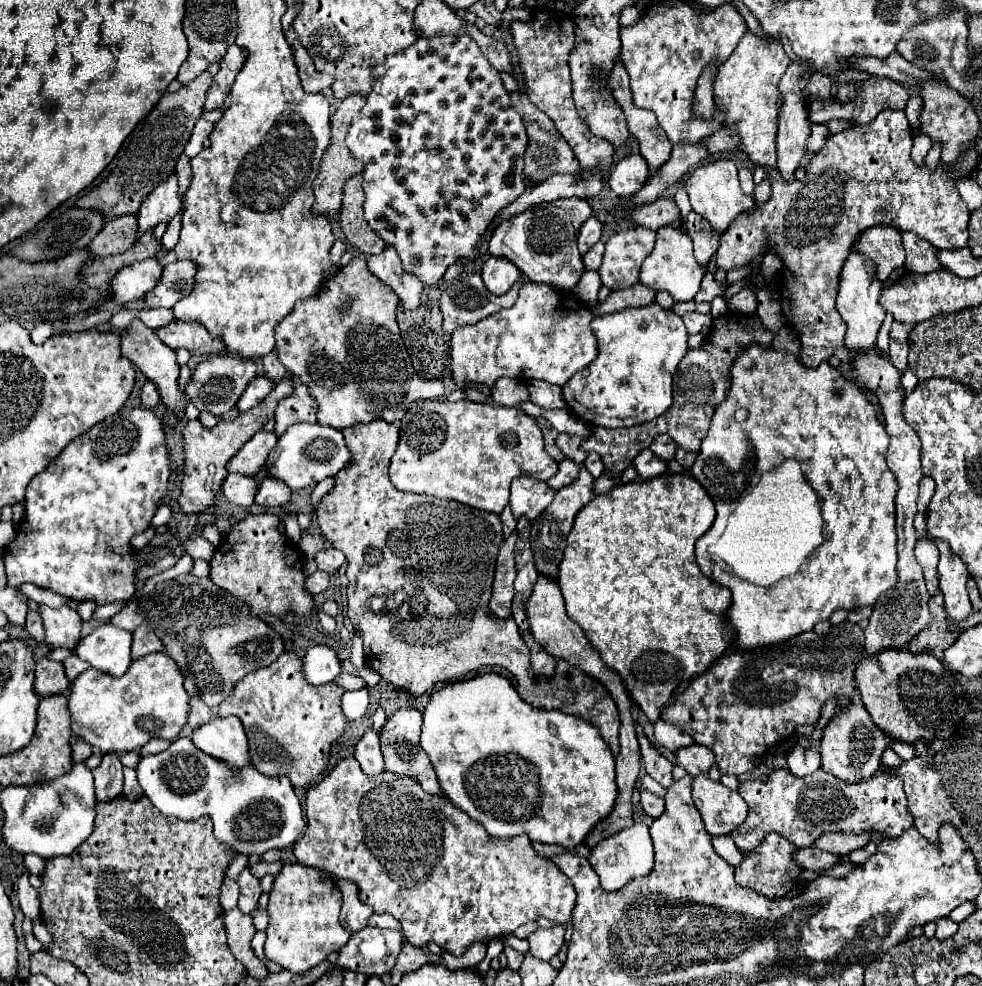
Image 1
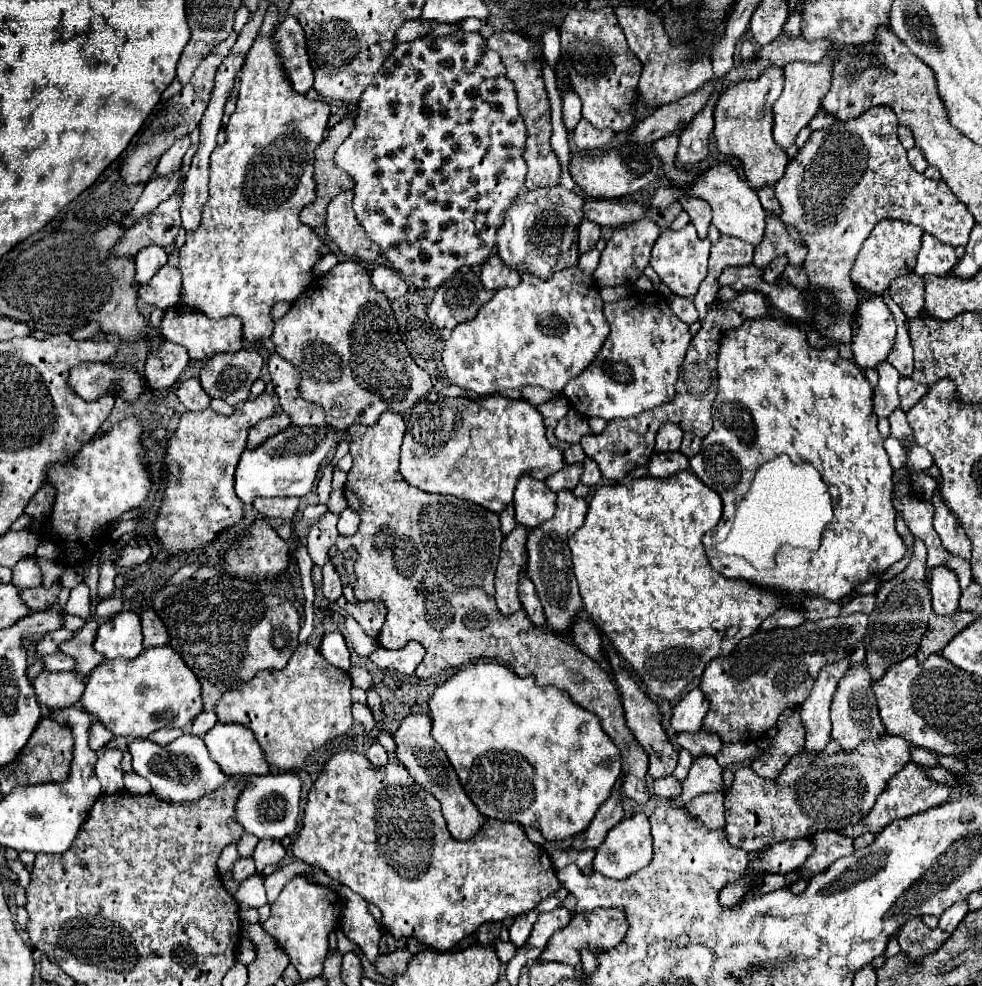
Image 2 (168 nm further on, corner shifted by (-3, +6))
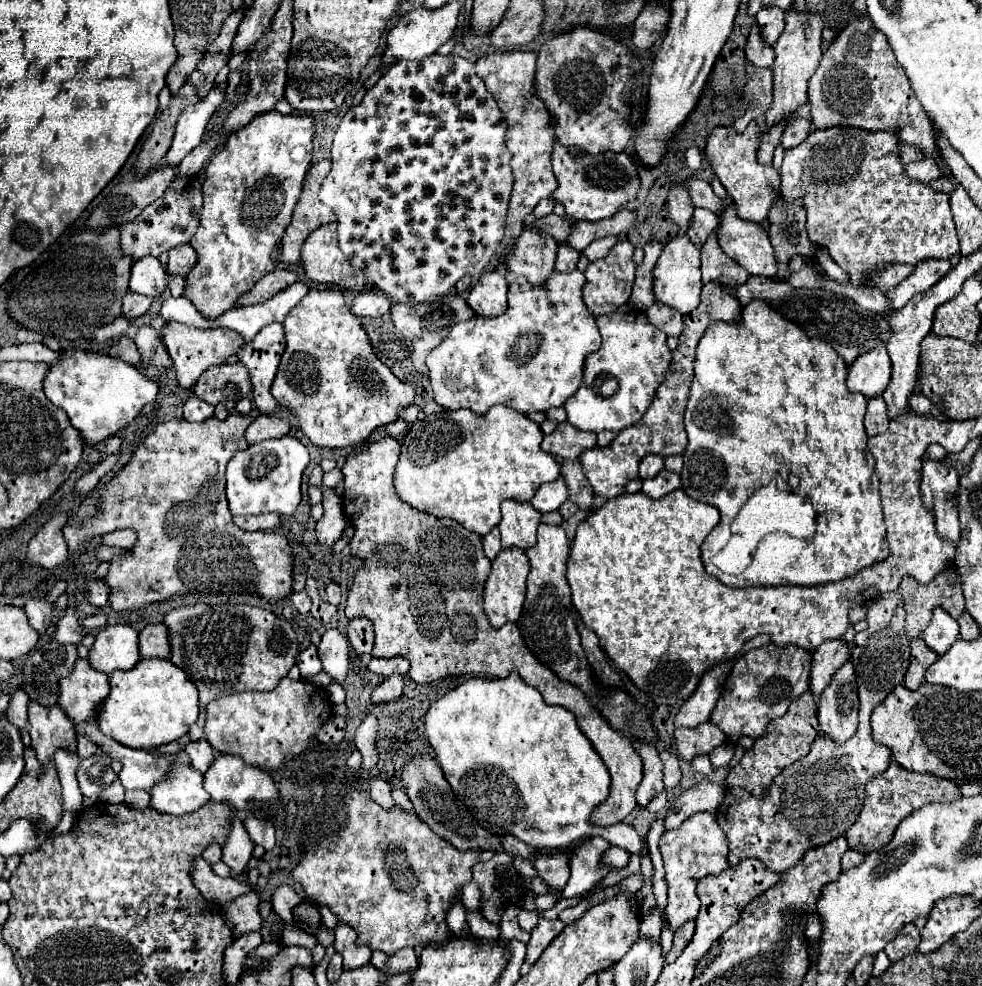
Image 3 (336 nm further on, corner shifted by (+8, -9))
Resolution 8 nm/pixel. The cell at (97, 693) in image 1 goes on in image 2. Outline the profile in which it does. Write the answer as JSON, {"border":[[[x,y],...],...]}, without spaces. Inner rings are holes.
{"border":[[[170,645],[142,651],[134,661],[114,659],[92,669],[80,699],[84,711],[94,715],[114,737],[148,737],[158,729],[186,727],[200,711],[200,683]]]}

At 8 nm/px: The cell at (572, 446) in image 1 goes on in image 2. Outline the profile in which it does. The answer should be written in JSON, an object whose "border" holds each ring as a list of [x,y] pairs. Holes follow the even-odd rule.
{"border":[[[574,409],[568,411],[566,417],[562,417],[554,429],[556,437],[560,441],[566,441],[566,443],[578,443],[580,437],[588,435],[590,433],[590,427],[588,427],[588,419],[582,417],[580,413],[576,413]]]}

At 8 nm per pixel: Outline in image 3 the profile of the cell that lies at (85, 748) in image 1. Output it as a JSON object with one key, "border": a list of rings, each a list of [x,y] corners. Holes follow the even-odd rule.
{"border":[[[79,736],[79,740],[77,740],[77,754],[79,754],[79,758],[89,758],[95,752],[97,752],[97,744],[91,742],[87,736]]]}

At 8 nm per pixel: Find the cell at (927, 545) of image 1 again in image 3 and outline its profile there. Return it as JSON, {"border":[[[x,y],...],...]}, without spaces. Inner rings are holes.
{"border":[[[935,608],[931,624],[923,632],[925,644],[933,652],[937,652],[937,656],[943,656],[957,638],[959,638],[957,620],[953,620],[943,608]]]}

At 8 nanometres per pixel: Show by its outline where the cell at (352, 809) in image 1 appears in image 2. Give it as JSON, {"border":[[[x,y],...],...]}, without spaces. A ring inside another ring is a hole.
{"border":[[[342,751],[342,753],[336,753],[324,767],[324,771],[318,775],[318,779],[314,781],[310,793],[308,793],[308,801],[306,801],[306,809],[304,809],[304,821],[302,821],[302,833],[298,833],[298,839],[294,841],[292,845],[292,853],[296,859],[308,863],[308,865],[314,865],[314,867],[320,867],[324,869],[330,877],[334,877],[336,881],[340,881],[342,885],[350,887],[352,891],[356,891],[358,895],[362,895],[368,903],[374,903],[380,911],[382,911],[382,923],[384,923],[384,929],[388,933],[392,933],[394,937],[416,937],[420,943],[424,945],[430,945],[434,949],[442,949],[442,951],[448,951],[452,949],[456,943],[460,943],[464,937],[470,937],[480,925],[488,923],[488,921],[504,921],[506,917],[518,917],[522,913],[528,913],[532,909],[538,907],[540,901],[544,901],[546,897],[552,897],[556,895],[556,891],[560,887],[564,887],[560,881],[558,881],[558,875],[554,871],[554,865],[552,865],[552,859],[550,855],[538,847],[536,843],[532,843],[526,833],[524,833],[524,827],[518,825],[518,823],[504,823],[504,821],[496,821],[496,819],[486,819],[486,823],[480,827],[480,831],[466,839],[466,841],[458,841],[450,835],[448,827],[446,827],[446,821],[442,817],[442,811],[440,811],[440,803],[432,797],[432,793],[428,793],[426,789],[418,787],[418,783],[410,777],[410,773],[406,771],[404,765],[400,763],[388,763],[384,767],[372,767],[370,761],[360,755],[360,753],[354,753],[354,751]]]}

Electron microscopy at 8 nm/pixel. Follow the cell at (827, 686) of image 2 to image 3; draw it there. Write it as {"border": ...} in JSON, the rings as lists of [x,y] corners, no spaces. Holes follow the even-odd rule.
{"border":[[[839,638],[839,640],[825,640],[813,654],[813,662],[811,662],[811,682],[809,688],[813,692],[815,698],[821,696],[823,688],[829,684],[833,672],[845,662],[849,660],[851,652],[849,652],[849,644]]]}

